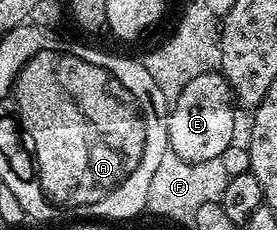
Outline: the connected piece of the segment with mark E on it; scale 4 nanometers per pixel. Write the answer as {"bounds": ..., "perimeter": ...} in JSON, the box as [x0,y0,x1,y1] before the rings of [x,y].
{"bounds":[168,71,236,163],"perimeter":[[[219,71],[198,74],[198,78],[190,78],[186,82],[186,90],[182,90],[175,98],[168,113],[168,147],[178,158],[186,163],[207,162],[211,159],[218,159],[227,147],[234,143],[232,136],[236,132],[236,118],[232,114],[234,101],[232,91],[228,89],[228,83]]]}

